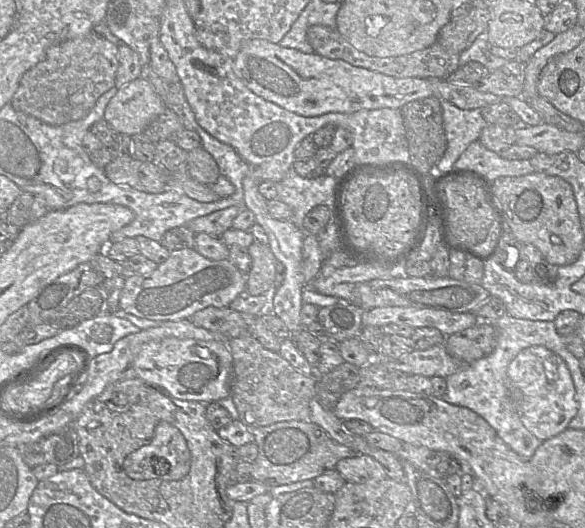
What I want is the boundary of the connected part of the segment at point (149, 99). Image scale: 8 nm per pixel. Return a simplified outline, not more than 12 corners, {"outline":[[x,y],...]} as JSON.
{"outline":[[146,77],[118,89],[103,120],[141,133],[163,111]]}

